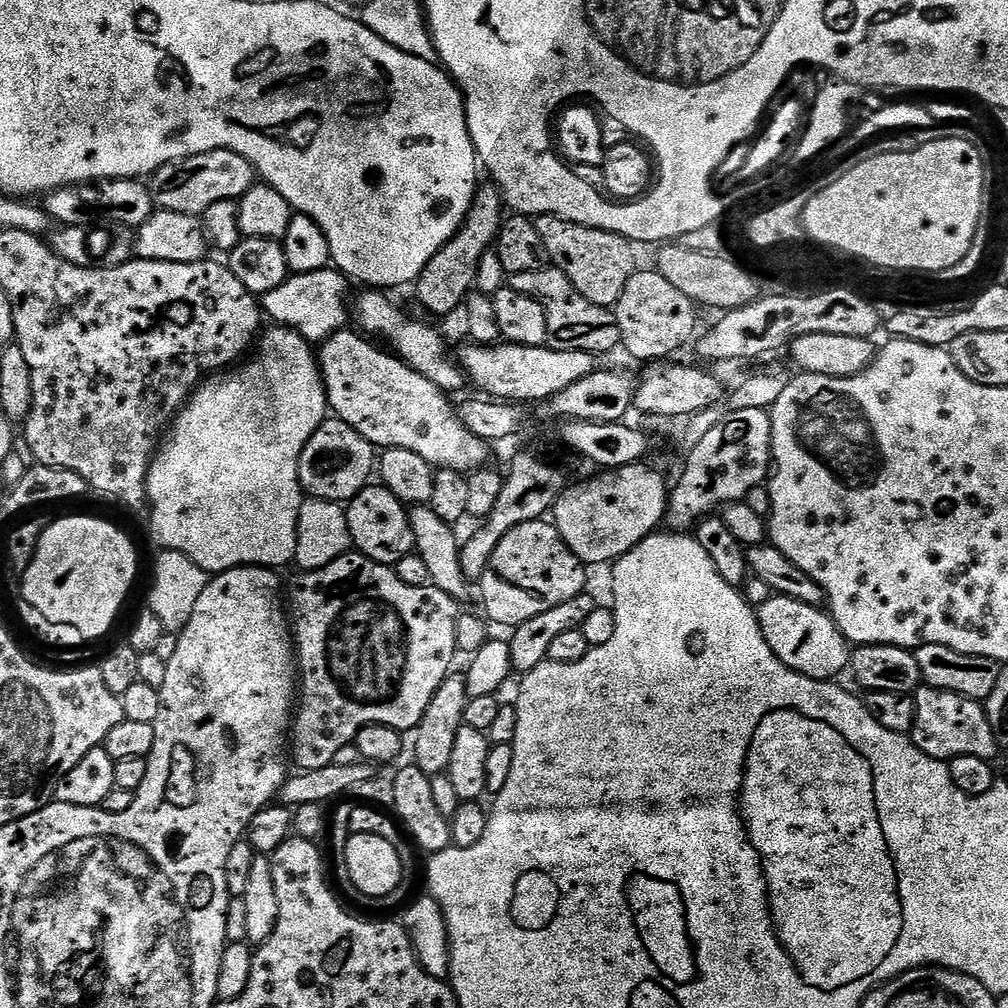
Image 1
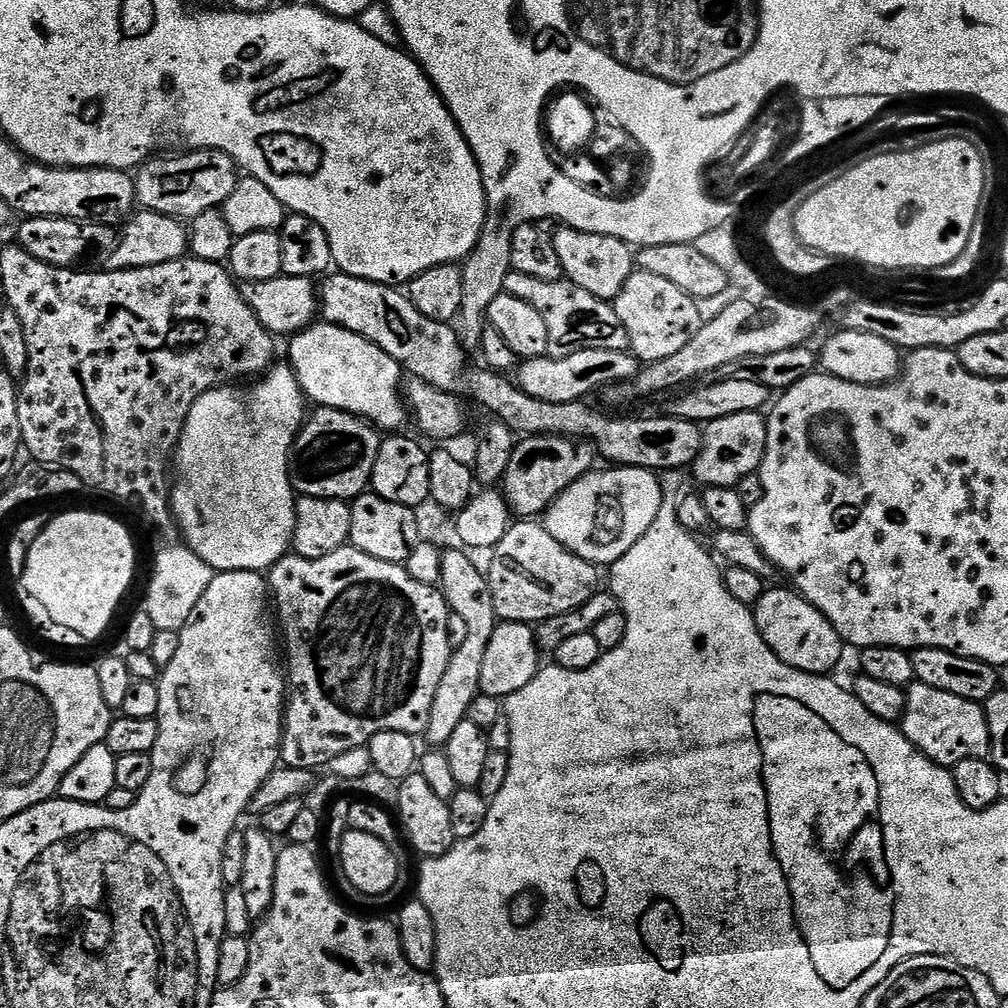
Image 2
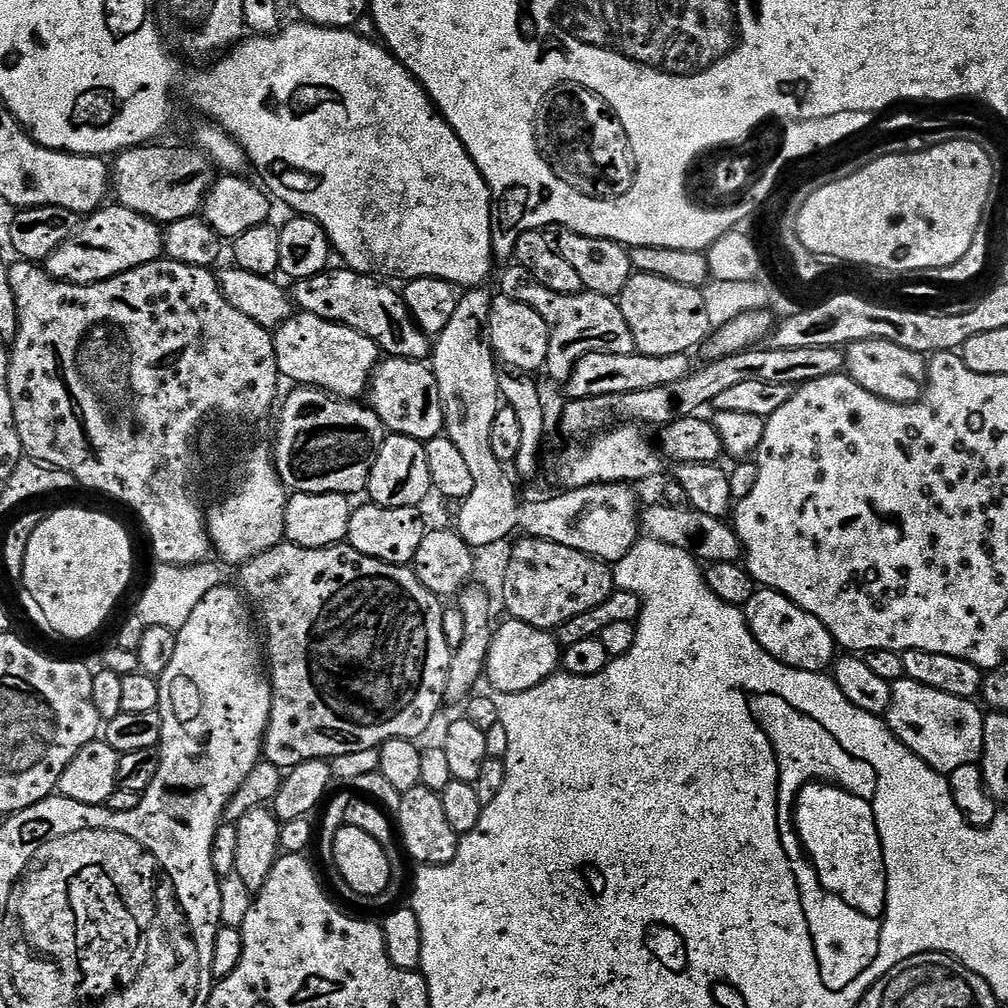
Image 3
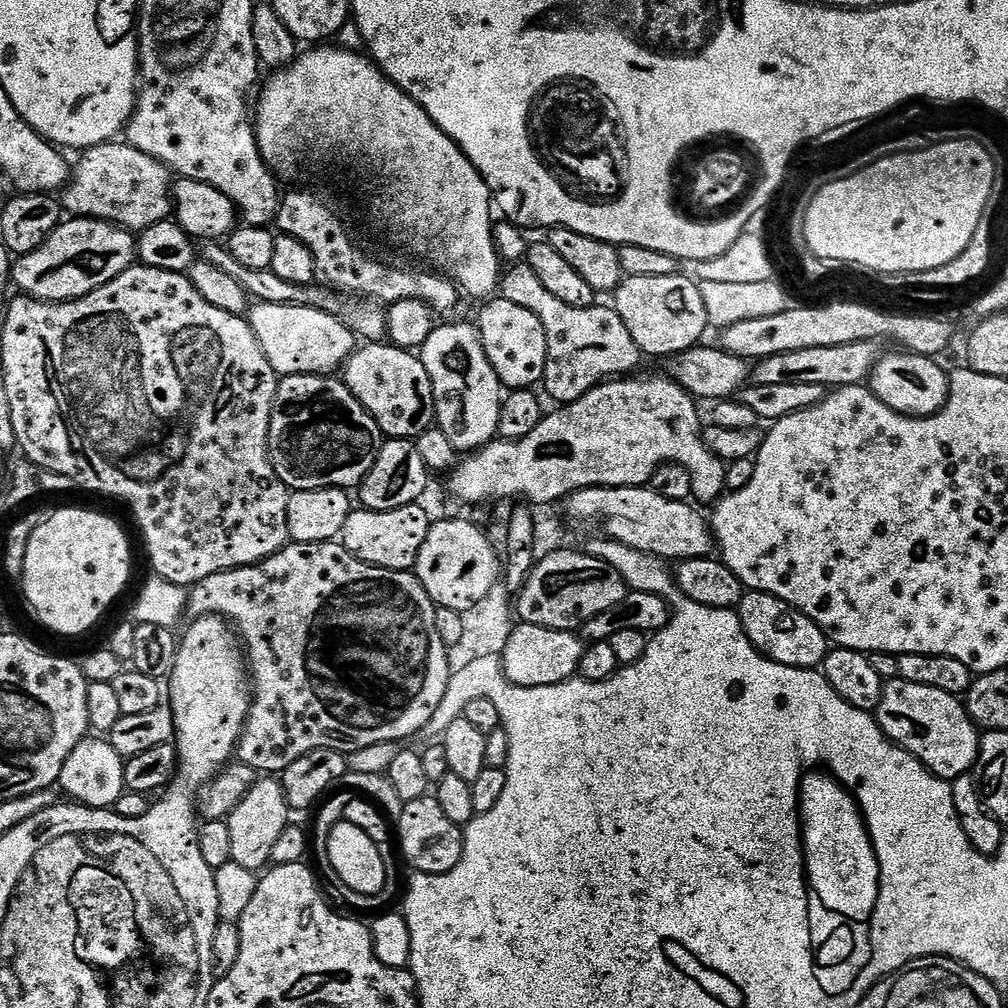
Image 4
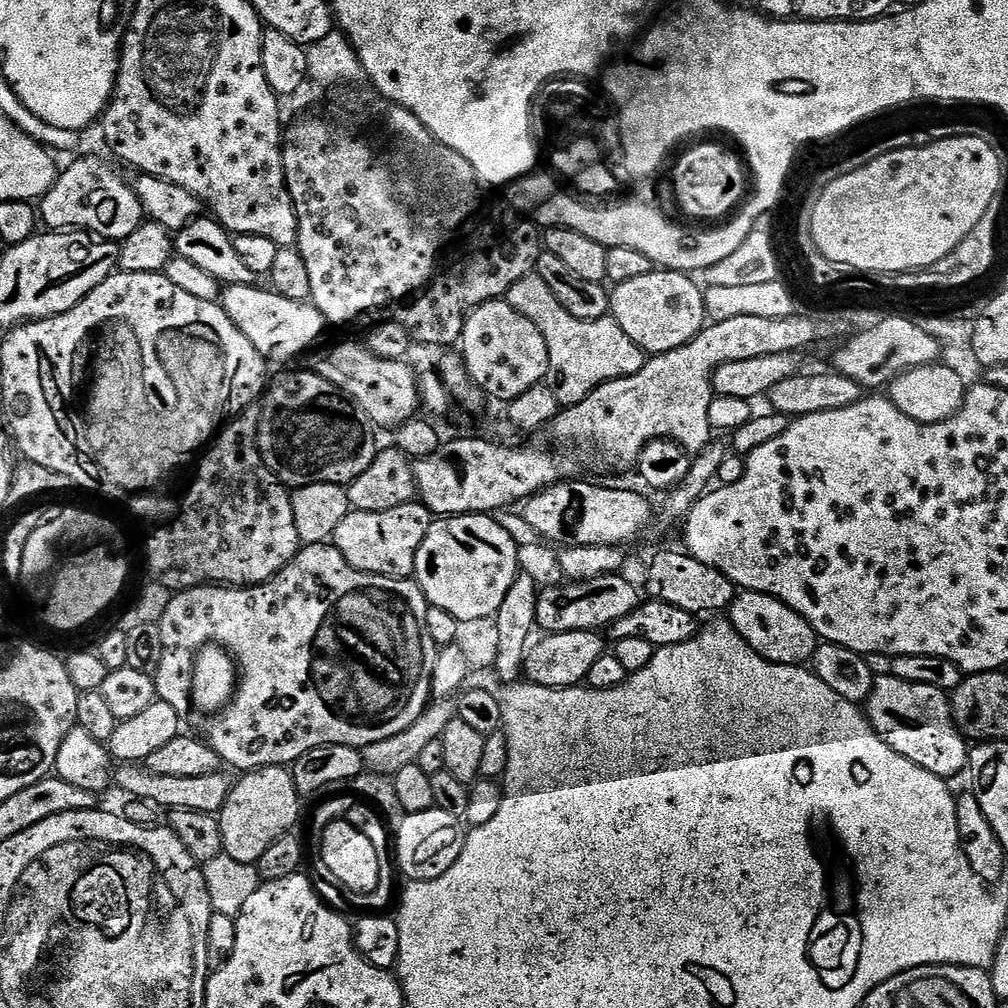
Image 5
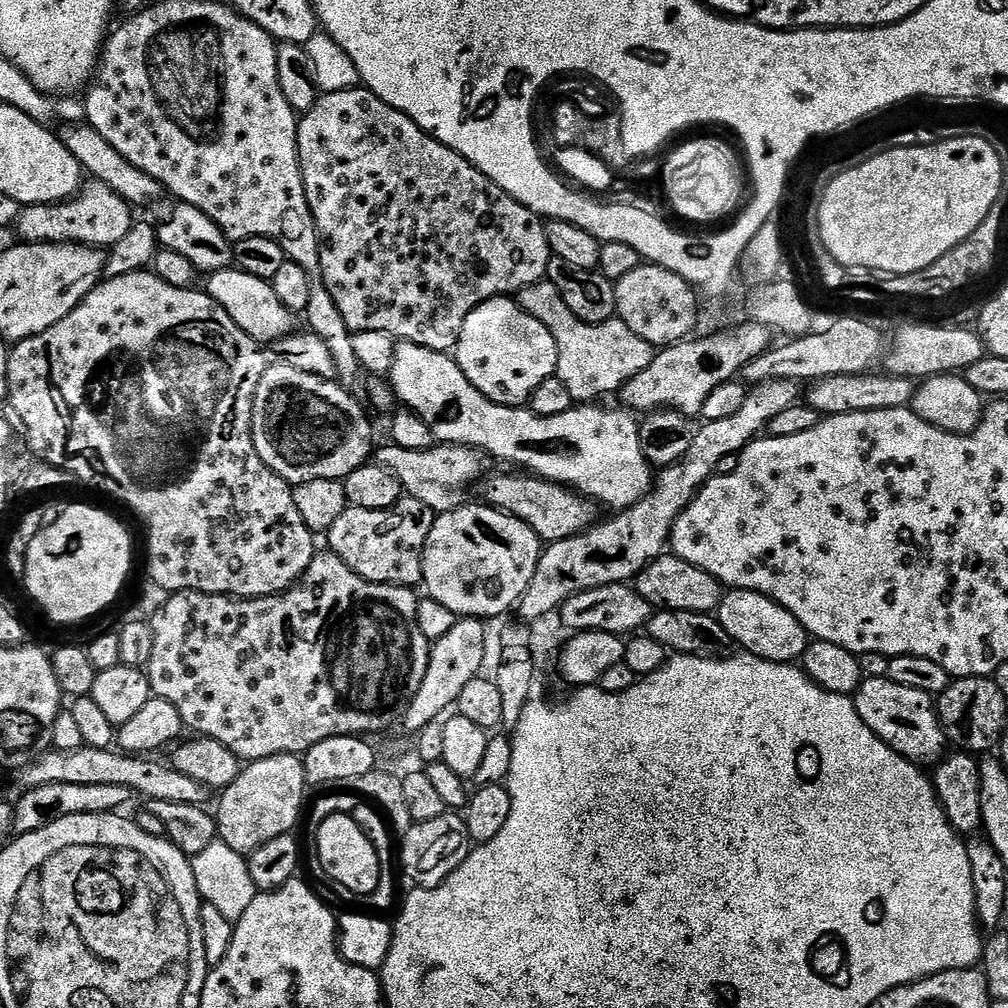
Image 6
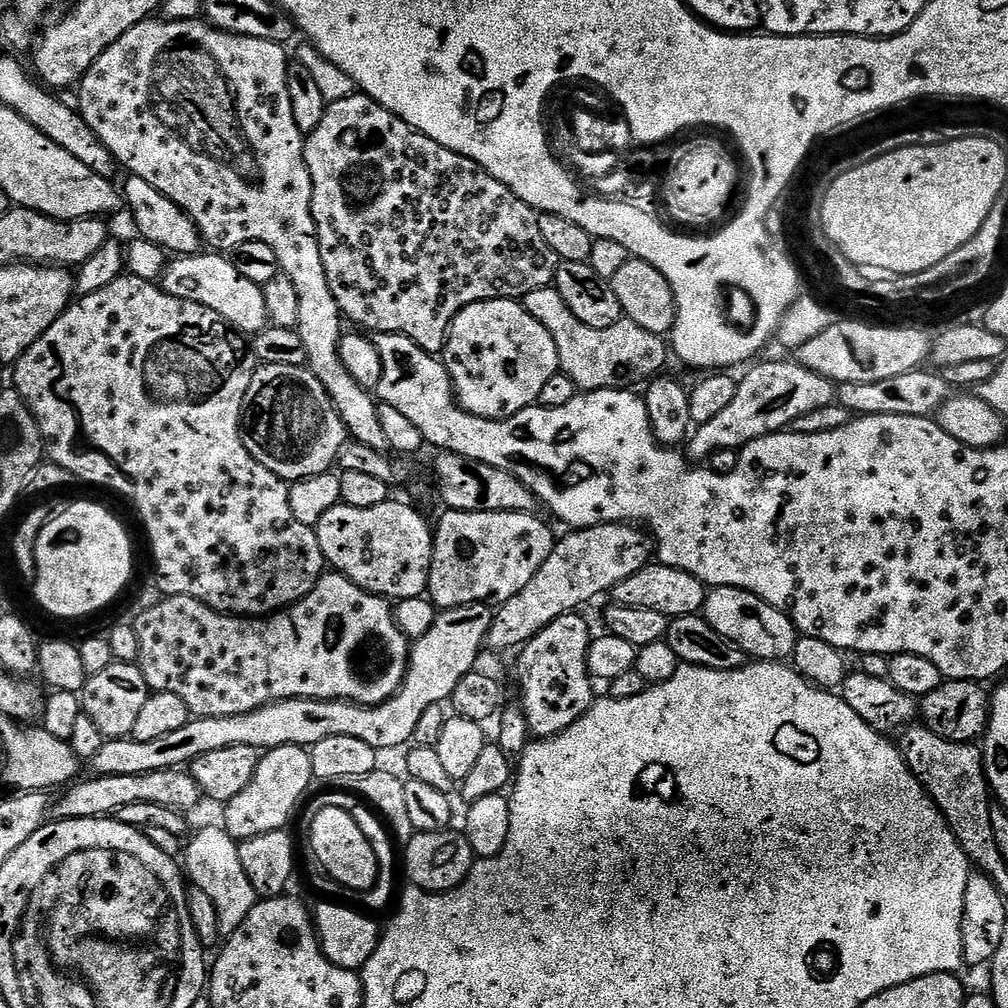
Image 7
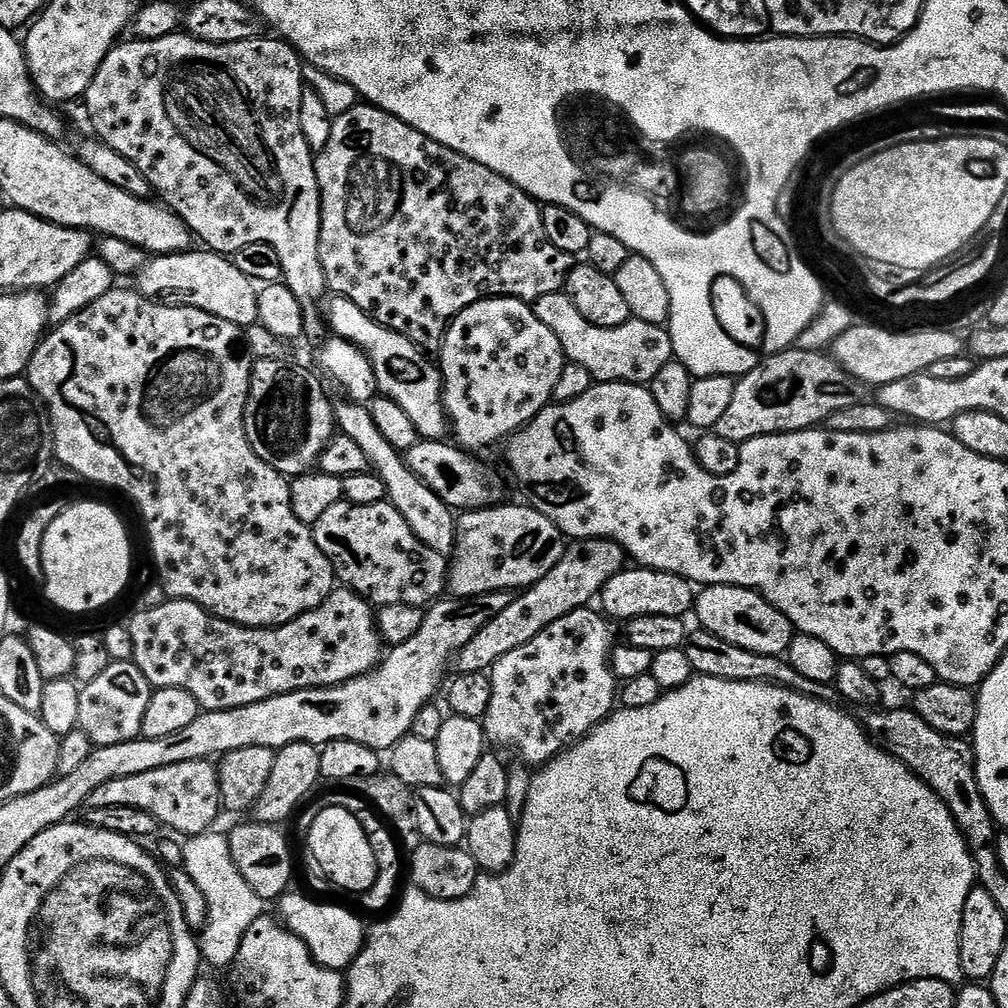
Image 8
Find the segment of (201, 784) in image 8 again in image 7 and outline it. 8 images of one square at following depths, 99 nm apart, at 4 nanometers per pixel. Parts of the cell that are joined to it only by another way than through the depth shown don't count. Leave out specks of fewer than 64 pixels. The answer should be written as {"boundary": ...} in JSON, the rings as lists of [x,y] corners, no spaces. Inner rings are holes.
{"boundary":[[[184,770],[151,772],[145,776],[93,775],[91,779],[92,780],[81,779],[79,782],[73,783],[71,787],[63,793],[65,796],[62,797],[57,804],[55,801],[55,803],[51,805],[51,815],[58,820],[112,816],[122,806],[130,806],[134,802],[157,804],[158,806],[175,808],[177,812],[188,814],[191,813],[191,808],[194,807],[199,800],[202,800],[202,793],[198,782],[194,782],[192,775]]]}

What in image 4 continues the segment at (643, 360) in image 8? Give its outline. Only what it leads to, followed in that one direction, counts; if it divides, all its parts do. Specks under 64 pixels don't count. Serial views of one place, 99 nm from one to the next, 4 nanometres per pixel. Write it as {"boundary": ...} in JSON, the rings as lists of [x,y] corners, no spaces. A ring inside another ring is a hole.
{"boundary":[[[526,262],[513,263],[509,268],[512,269],[501,275],[499,295],[510,302],[518,302],[518,306],[526,306],[526,310],[542,322],[548,347],[542,388],[548,391],[550,399],[557,400],[557,405],[563,406],[582,398],[582,394],[609,378],[624,378],[635,373],[632,371],[642,361],[642,353],[638,342],[630,338],[630,330],[626,330],[626,322],[622,322],[615,307],[566,306],[566,302],[554,298],[554,294],[542,286],[538,274],[534,274]]]}

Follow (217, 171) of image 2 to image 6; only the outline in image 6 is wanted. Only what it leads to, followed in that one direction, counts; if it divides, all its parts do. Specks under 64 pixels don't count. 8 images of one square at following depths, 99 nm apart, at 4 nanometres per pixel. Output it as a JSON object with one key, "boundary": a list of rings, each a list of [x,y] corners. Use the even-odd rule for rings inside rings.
{"boundary":[[[89,179],[81,183],[80,191],[69,200],[62,200],[59,204],[29,204],[21,207],[14,232],[26,244],[86,244],[107,250],[132,229],[132,212],[133,205],[114,194],[110,186]]]}

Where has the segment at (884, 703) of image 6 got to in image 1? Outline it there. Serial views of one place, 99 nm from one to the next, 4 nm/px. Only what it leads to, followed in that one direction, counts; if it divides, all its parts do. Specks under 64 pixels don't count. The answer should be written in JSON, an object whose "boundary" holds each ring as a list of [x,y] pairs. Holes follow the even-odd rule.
{"boundary":[[[927,686],[917,688],[914,693],[914,699],[916,701],[916,713],[914,714],[914,726],[910,733],[910,739],[913,744],[918,746],[918,750],[922,750],[922,754],[945,762],[959,756],[982,758],[989,762],[995,761],[996,752],[999,753],[1001,751],[1001,746],[994,738],[994,730],[990,730],[988,715],[985,714],[981,701],[971,700],[953,692]]]}

